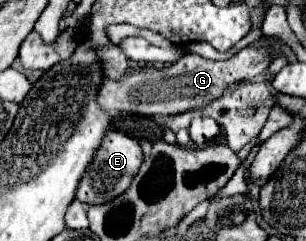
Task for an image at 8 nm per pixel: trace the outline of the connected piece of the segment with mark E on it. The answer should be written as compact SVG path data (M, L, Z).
M109 130L105 134L105 140L103 140L101 148L97 150L89 170L85 172L85 176L77 188L77 200L85 202L85 204L105 204L105 202L121 196L121 192L125 192L125 188L129 188L129 182L133 182L133 176L137 176L141 164L143 164L143 152L141 152L139 142L123 132Z

